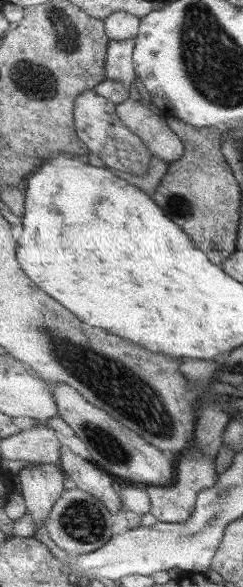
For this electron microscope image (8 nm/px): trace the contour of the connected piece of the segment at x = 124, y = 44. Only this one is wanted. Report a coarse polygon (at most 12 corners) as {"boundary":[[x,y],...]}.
{"boundary":[[136,39],[111,41],[107,78],[134,84]]}

